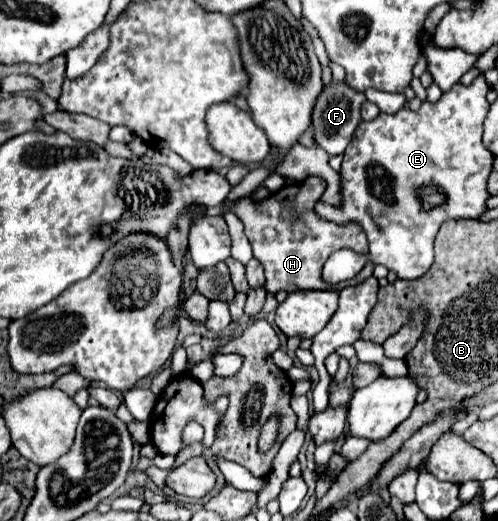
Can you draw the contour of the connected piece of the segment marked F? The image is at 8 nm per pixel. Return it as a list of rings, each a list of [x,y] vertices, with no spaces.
[[[335,80],[331,86],[325,86],[325,90],[321,92],[321,96],[315,104],[315,112],[313,112],[313,128],[315,128],[317,146],[321,146],[329,156],[337,156],[337,154],[345,152],[357,124],[361,122],[359,106],[363,100],[365,100],[363,92],[357,92],[349,84],[339,84]]]

